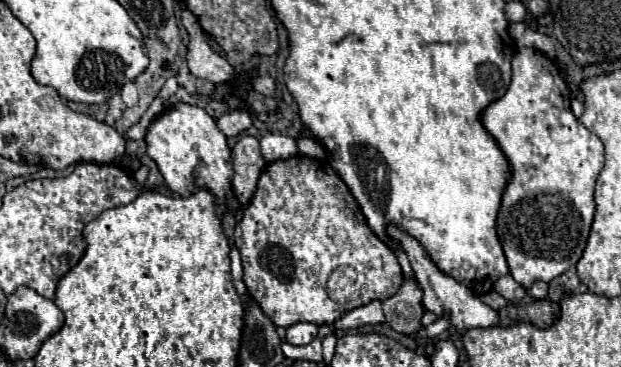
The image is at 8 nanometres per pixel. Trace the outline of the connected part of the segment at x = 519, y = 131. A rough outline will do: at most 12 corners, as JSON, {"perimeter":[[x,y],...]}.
{"perimeter":[[544,53],[482,113],[512,167],[498,215],[526,289],[582,257],[604,145]]}

